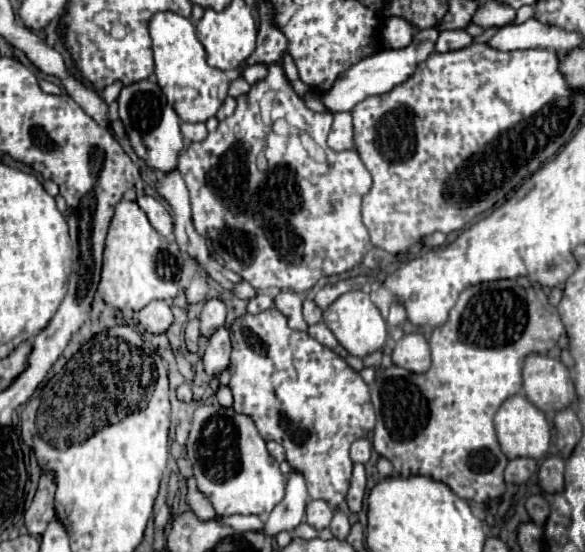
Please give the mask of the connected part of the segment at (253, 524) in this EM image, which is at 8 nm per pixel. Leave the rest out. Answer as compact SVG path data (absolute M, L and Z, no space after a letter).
M225 516L221 518L221 522L235 530L259 530L263 524L259 516Z

